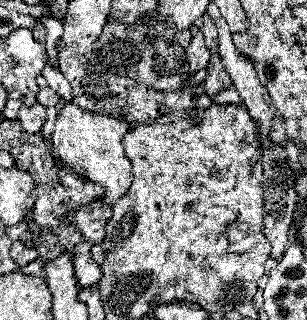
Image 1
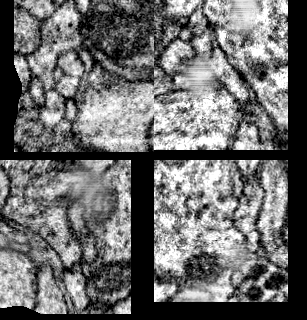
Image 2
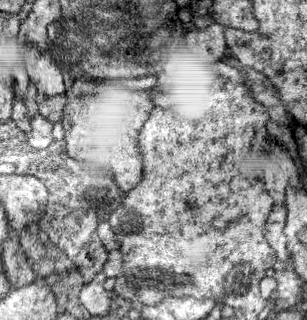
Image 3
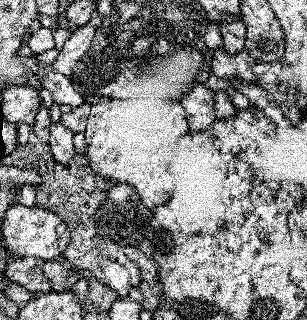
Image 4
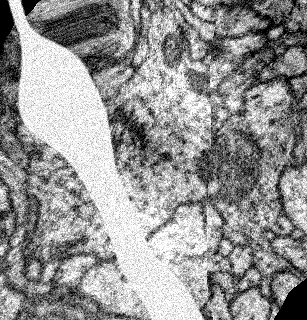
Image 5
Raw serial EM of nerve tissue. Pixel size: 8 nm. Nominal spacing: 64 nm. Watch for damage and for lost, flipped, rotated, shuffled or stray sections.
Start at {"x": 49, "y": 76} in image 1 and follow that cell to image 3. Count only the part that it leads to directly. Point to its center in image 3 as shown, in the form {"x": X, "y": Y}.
{"x": 44, "y": 73}

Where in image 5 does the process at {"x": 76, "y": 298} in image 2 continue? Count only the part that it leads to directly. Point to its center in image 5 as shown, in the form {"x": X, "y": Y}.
{"x": 291, "y": 63}

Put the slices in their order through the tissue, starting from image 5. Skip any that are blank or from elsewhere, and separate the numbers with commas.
5, 4, 3, 2, 1

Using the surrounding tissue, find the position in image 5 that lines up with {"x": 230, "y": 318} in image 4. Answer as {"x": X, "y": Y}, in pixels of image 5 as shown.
{"x": 193, "y": 65}

